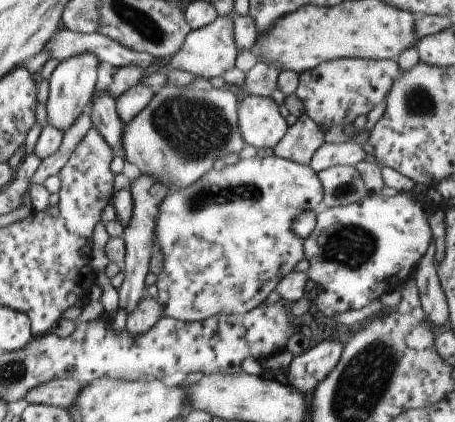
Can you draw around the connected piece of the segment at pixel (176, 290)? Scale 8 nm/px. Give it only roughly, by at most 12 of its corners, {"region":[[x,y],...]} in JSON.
{"region":[[275,155],[169,191],[157,300],[243,315],[306,258],[311,166]]}

